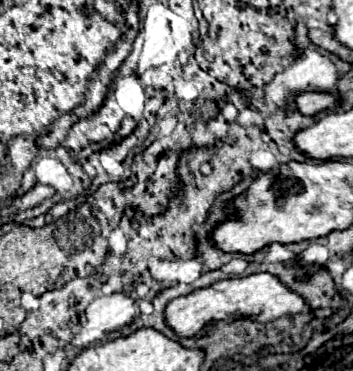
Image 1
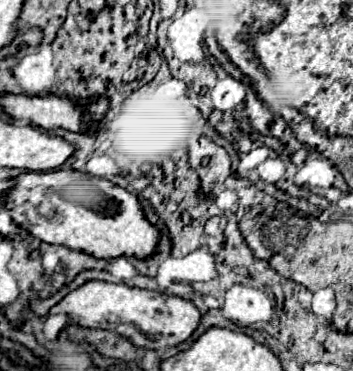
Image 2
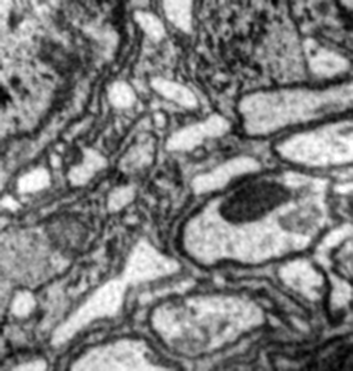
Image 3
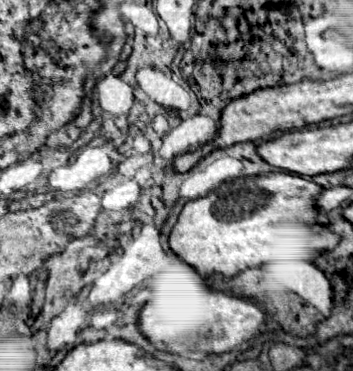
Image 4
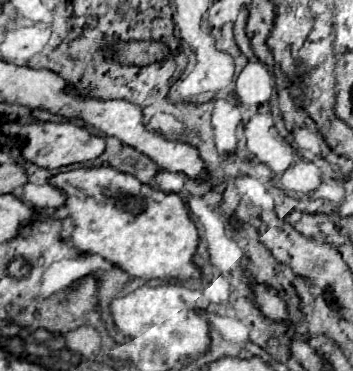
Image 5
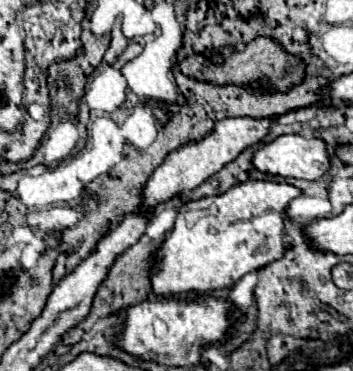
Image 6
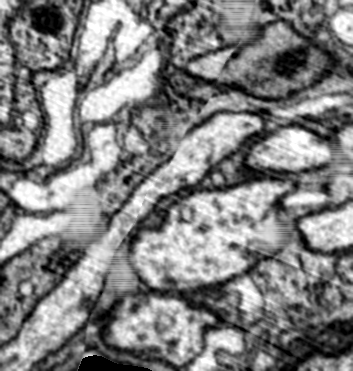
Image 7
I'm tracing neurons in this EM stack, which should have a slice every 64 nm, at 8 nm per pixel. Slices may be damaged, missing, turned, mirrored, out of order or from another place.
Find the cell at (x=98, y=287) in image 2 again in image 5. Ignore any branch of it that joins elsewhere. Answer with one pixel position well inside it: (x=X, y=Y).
(x=154, y=338)

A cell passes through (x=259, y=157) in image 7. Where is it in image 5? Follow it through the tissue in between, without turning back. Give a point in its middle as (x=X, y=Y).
(x=51, y=145)

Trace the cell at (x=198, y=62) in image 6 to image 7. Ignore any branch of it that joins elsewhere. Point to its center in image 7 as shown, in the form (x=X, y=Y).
(x=258, y=68)

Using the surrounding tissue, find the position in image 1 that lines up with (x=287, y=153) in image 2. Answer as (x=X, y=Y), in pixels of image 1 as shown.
(x=73, y=154)

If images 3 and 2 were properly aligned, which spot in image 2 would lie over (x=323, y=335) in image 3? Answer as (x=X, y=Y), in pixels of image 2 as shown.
(x=32, y=335)

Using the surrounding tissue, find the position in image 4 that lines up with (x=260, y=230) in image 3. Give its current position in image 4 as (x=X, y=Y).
(x=256, y=228)

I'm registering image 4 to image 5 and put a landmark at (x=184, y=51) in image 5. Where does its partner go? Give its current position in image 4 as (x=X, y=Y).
(x=178, y=58)

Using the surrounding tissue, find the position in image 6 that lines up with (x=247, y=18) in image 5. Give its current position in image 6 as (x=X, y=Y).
(x=116, y=27)

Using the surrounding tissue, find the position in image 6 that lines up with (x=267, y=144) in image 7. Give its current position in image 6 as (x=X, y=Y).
(x=260, y=155)

